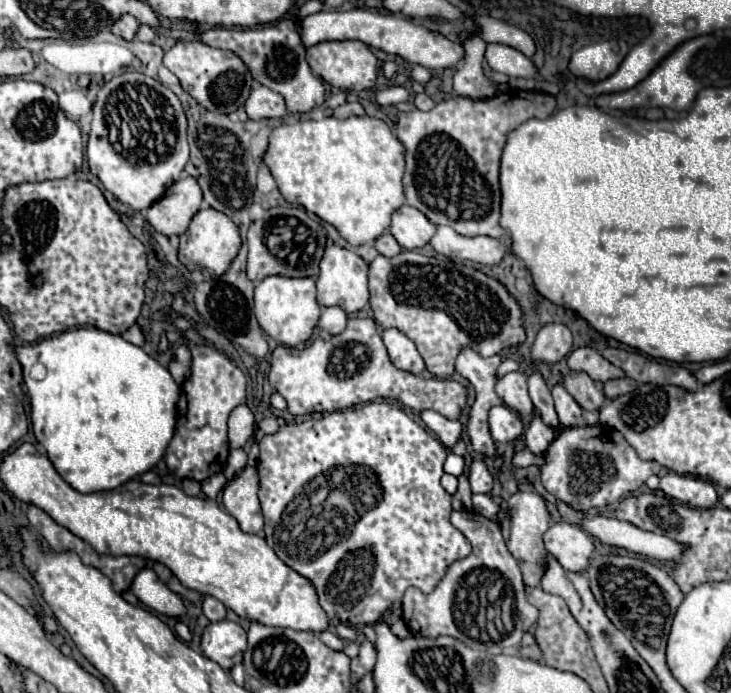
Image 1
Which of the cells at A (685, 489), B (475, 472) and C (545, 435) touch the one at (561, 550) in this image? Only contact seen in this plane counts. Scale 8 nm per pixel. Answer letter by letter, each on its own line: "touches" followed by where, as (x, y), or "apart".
A: apart
B: apart
C: apart

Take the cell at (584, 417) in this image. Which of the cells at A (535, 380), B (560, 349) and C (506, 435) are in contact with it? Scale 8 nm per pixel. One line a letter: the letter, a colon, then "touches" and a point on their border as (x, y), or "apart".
A: touches (554, 406)
B: apart
C: apart

